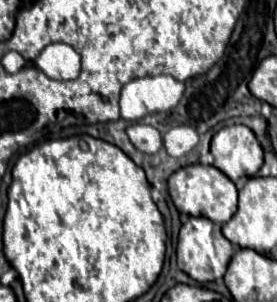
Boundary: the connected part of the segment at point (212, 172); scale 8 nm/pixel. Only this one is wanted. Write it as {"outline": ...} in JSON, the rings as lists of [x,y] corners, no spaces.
{"outline":[[[190,164],[190,166],[176,170],[168,178],[168,192],[170,192],[174,206],[180,212],[190,214],[190,216],[204,216],[216,224],[228,222],[234,216],[236,204],[238,204],[238,190],[236,190],[234,182],[214,166]]]}

